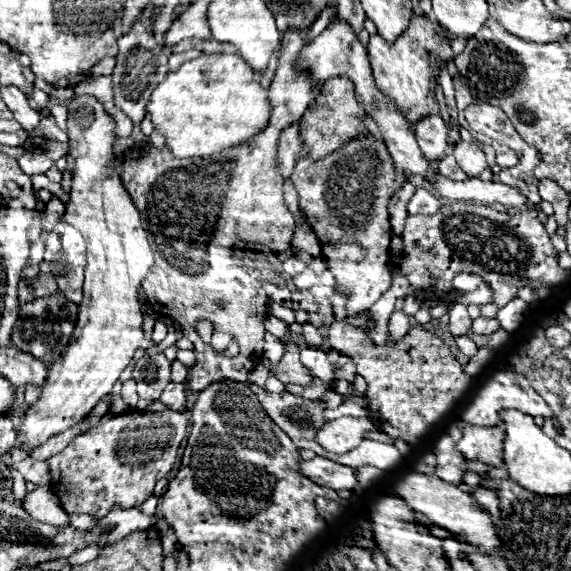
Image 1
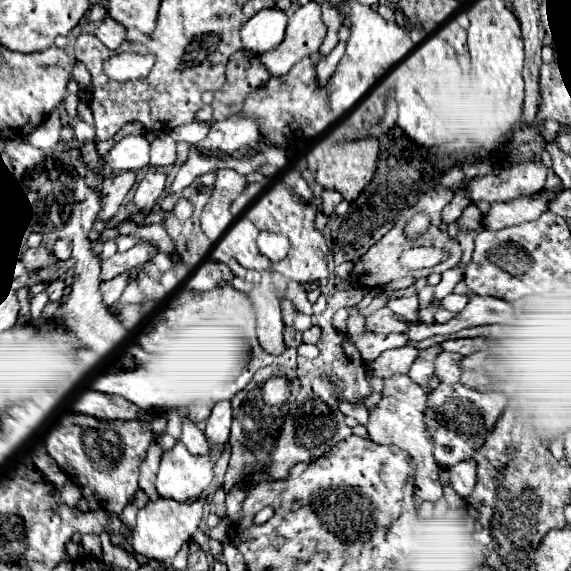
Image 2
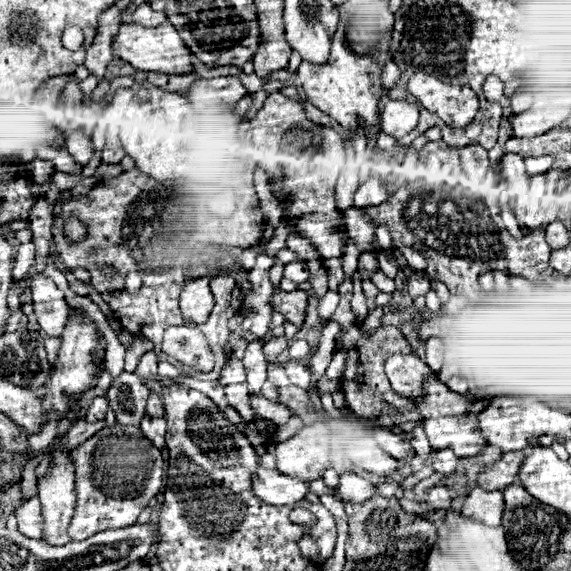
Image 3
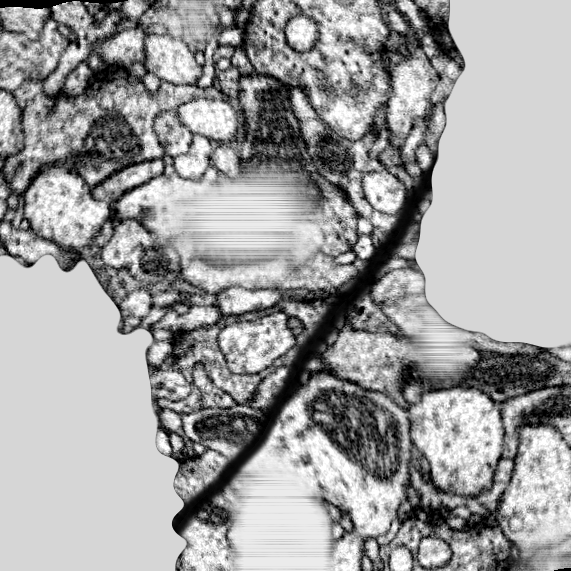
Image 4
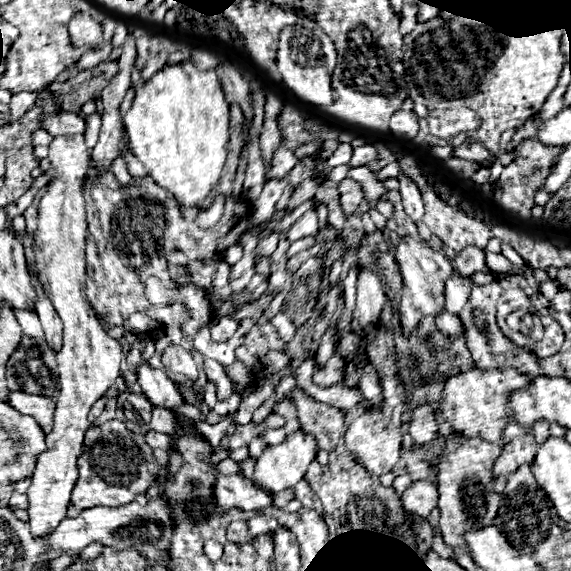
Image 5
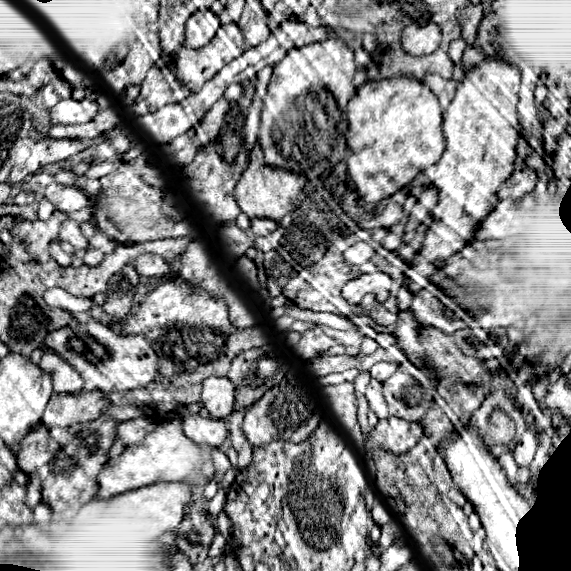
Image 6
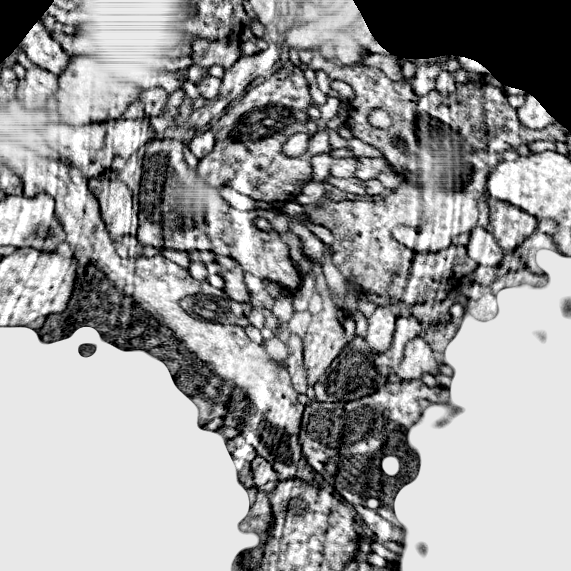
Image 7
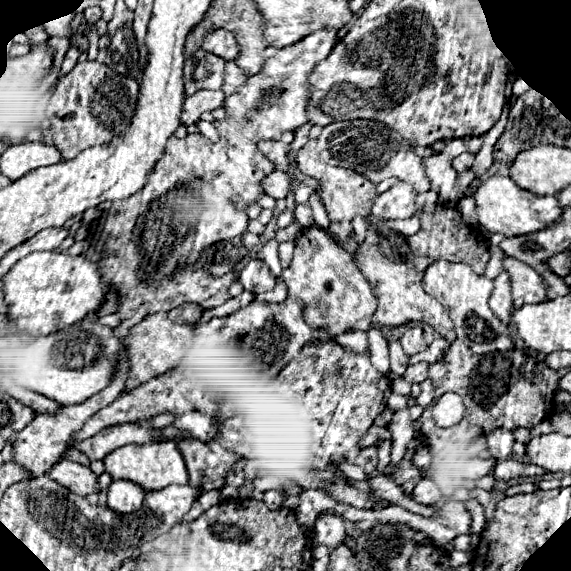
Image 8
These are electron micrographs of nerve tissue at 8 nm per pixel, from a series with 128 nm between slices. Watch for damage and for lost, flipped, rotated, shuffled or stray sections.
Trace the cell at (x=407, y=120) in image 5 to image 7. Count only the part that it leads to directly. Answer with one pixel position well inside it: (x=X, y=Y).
(x=209, y=87)

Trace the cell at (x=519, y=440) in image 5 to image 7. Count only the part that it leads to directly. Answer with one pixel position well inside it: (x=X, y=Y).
(x=512, y=226)

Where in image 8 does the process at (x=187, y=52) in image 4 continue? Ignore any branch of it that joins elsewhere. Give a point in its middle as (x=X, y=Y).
(x=546, y=169)

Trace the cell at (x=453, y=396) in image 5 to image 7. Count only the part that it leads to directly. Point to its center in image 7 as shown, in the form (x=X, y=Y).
(x=369, y=255)

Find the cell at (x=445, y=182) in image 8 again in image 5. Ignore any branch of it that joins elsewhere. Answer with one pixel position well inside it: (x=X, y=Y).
(x=232, y=492)

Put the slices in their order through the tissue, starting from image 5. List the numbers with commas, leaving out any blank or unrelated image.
5, 3, 1, 7, 8, 6, 2, 4

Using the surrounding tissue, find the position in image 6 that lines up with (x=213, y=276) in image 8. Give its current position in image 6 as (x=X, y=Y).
(x=269, y=257)

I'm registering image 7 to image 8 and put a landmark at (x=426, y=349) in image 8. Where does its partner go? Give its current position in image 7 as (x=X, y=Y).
(x=373, y=178)

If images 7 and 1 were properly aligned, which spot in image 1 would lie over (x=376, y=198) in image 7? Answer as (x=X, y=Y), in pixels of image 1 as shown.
(x=458, y=360)

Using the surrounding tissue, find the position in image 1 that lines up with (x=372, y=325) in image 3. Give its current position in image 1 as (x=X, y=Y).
(x=408, y=339)

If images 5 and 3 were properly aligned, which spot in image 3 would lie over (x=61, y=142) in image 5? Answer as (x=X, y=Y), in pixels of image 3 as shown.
(x=63, y=160)

